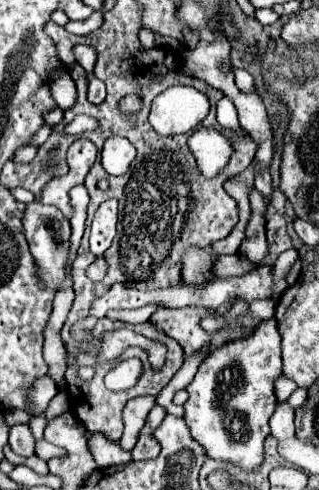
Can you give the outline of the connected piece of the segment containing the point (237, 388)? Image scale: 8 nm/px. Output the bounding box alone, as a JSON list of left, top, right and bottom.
[183,320,281,470]

